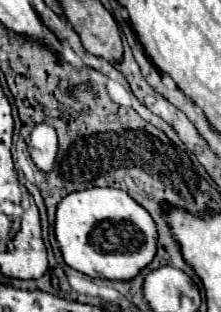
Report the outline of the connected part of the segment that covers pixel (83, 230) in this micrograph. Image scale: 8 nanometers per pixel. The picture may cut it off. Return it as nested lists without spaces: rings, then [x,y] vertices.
[[[92,187],[86,191],[74,191],[66,195],[56,209],[56,223],[54,223],[54,235],[60,243],[60,251],[64,257],[64,263],[72,269],[96,279],[114,279],[114,281],[130,281],[134,279],[156,255],[156,225],[148,211],[138,205],[130,195],[118,189],[108,187]]]

